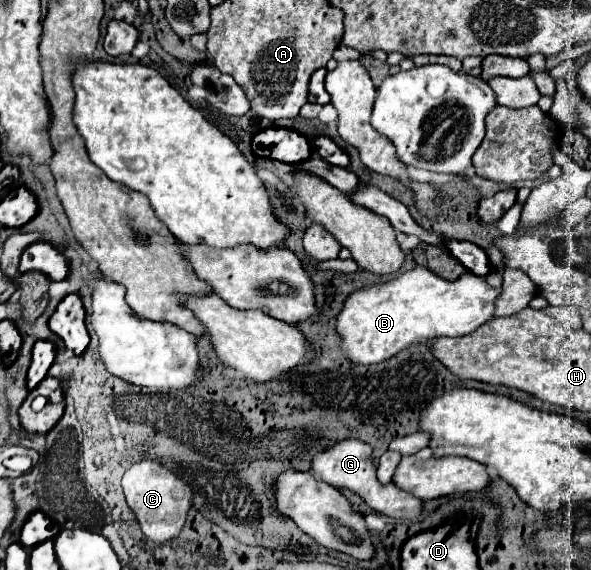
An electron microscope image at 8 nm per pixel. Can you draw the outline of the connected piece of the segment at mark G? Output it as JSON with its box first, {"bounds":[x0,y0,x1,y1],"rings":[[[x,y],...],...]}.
{"bounds":[311,438,423,522],"rings":[[[355,438],[341,440],[335,446],[331,446],[329,450],[317,454],[317,458],[313,458],[313,462],[311,462],[311,470],[319,478],[323,478],[323,482],[327,482],[335,488],[349,488],[349,490],[357,492],[371,510],[387,514],[389,518],[395,518],[401,522],[413,522],[423,508],[423,502],[419,498],[415,498],[403,490],[397,490],[395,484],[379,484],[377,482],[375,466],[371,460],[371,446],[367,442],[359,442]]]}

